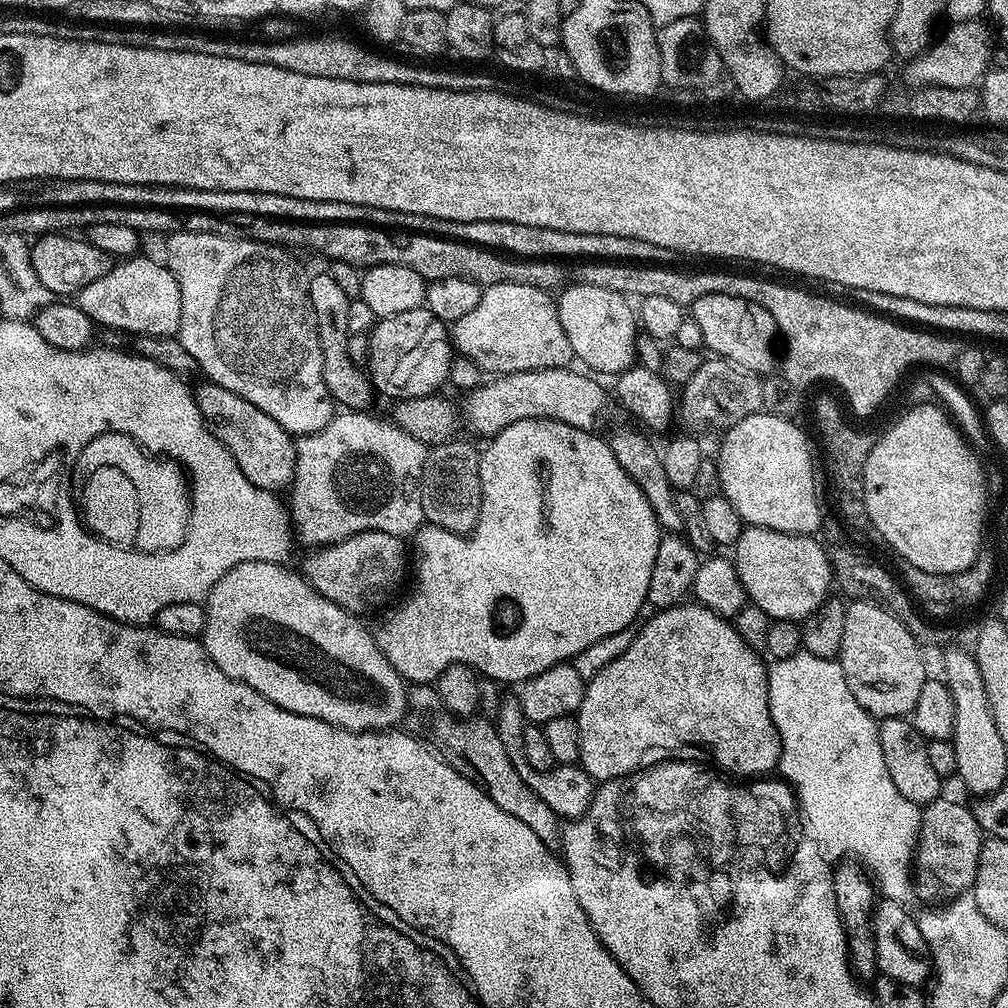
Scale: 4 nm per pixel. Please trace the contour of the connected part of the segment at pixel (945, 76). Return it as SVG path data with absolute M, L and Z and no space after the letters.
M975 19L975 20L968 20L962 21L960 23L953 23L951 25L949 32L945 34L944 37L937 39L935 43L933 43L925 52L920 53L919 56L909 59L907 61L908 69L905 70L904 76L906 79L912 83L912 86L942 86L943 88L972 88L973 86L979 85L980 81L983 80L985 72L988 71L990 65L993 63L992 60L992 36L994 40L994 32L991 27L990 29L987 28L986 25L983 24L983 19Z

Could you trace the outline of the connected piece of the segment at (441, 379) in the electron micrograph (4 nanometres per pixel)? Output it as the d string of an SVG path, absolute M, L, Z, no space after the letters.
M426 307L406 310L406 314L394 314L377 319L373 324L368 337L369 358L366 371L372 381L373 389L384 396L392 396L393 401L409 400L410 398L422 398L431 396L441 391L440 387L448 384L450 374L450 362L454 355L452 337L449 325L443 320L434 318Z

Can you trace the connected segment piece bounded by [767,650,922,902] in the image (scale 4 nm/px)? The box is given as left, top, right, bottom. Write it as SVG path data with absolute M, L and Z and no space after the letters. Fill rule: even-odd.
M803 650L795 652L790 658L772 660L767 665L768 670L768 705L770 706L770 718L780 735L780 762L778 772L789 784L798 786L800 795L799 808L802 814L808 818L808 832L812 832L815 840L820 840L819 849L822 858L829 862L840 862L847 858L855 862L868 873L878 889L879 895L886 900L907 901L907 896L914 892L914 853L916 851L916 839L920 833L921 805L910 802L910 798L902 798L898 794L898 786L890 779L890 770L886 770L886 762L882 758L882 746L878 742L878 730L880 729L877 717L871 716L862 706L858 706L858 698L850 694L850 686L846 686L844 671L839 659L818 658L814 654Z

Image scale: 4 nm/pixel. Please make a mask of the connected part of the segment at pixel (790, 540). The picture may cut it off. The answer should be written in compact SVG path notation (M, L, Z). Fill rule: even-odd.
M745 527L734 545L734 563L744 595L758 610L766 610L773 620L803 622L829 599L834 588L832 561L815 535L795 536L769 528Z

